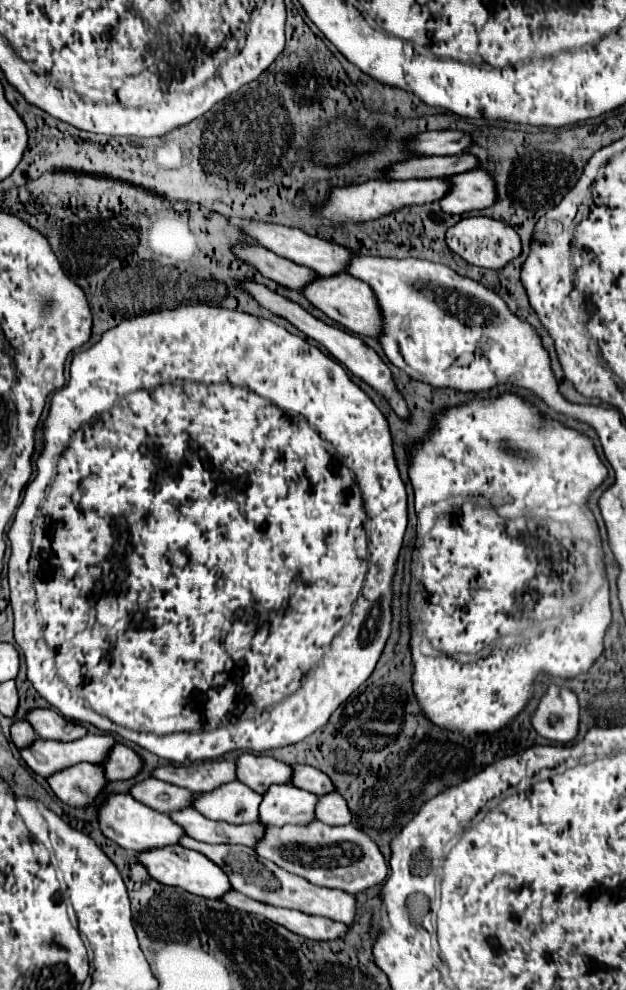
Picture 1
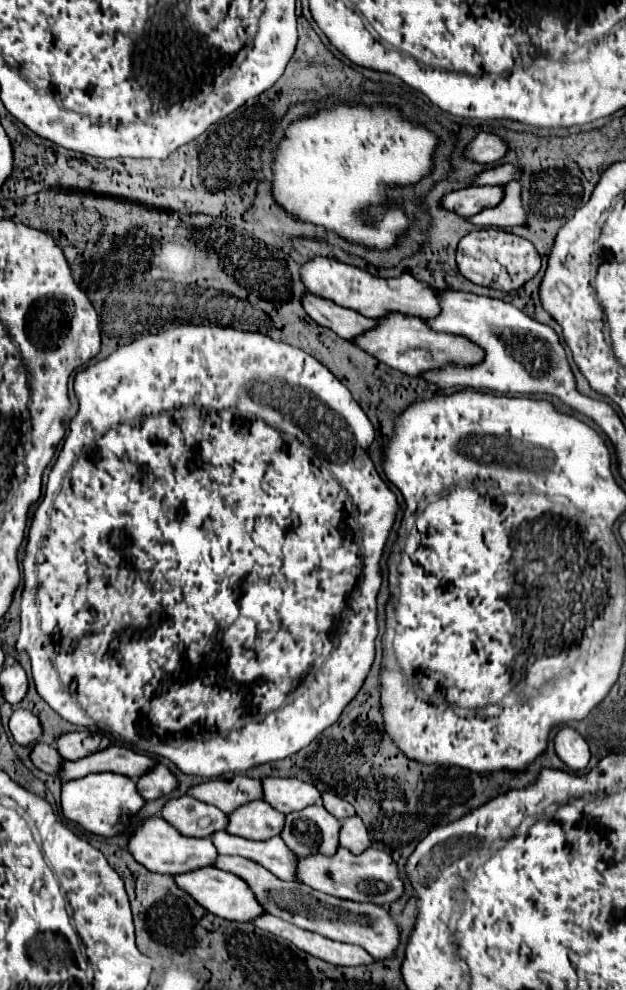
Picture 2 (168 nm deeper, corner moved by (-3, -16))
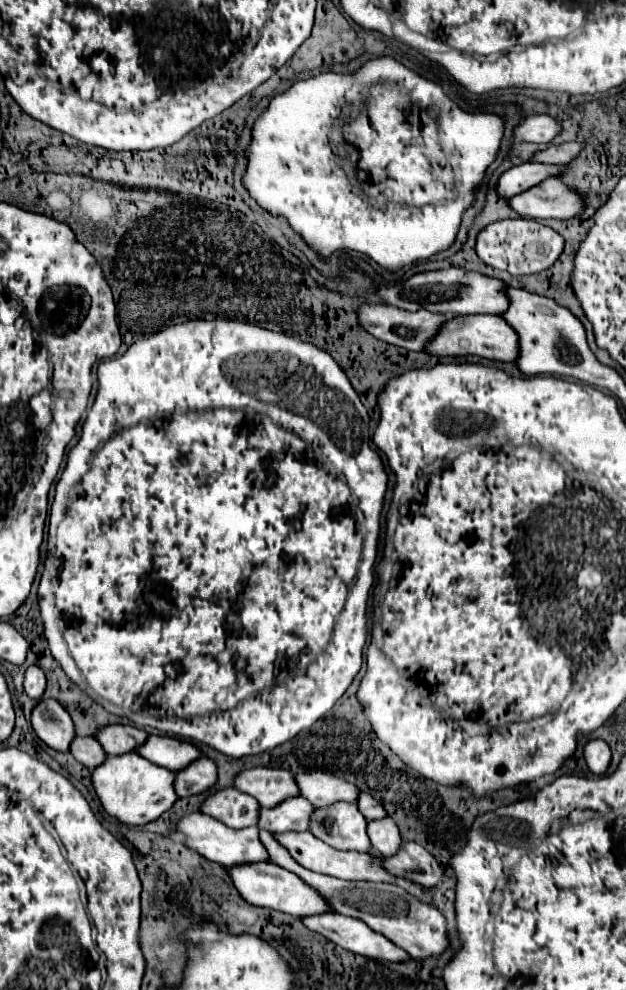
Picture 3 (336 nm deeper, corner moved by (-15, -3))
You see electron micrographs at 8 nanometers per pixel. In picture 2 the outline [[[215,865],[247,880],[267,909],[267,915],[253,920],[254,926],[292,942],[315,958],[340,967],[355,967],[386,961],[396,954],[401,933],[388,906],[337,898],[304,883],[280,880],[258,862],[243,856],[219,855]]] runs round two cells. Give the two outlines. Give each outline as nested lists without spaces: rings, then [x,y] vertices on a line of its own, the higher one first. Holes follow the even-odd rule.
[[[219,855],[216,857],[215,865],[221,870],[233,872],[247,880],[259,901],[267,909],[267,914],[279,916],[303,930],[317,932],[337,942],[356,944],[367,950],[375,961],[386,961],[396,954],[401,933],[388,906],[337,898],[304,883],[280,880],[258,862],[243,856]]]
[[[271,914],[262,915],[253,920],[254,926],[284,938],[297,946],[299,950],[307,952],[324,962],[340,967],[355,967],[373,964],[375,958],[367,950],[347,942],[337,942],[326,938],[317,932],[303,930],[298,926]]]

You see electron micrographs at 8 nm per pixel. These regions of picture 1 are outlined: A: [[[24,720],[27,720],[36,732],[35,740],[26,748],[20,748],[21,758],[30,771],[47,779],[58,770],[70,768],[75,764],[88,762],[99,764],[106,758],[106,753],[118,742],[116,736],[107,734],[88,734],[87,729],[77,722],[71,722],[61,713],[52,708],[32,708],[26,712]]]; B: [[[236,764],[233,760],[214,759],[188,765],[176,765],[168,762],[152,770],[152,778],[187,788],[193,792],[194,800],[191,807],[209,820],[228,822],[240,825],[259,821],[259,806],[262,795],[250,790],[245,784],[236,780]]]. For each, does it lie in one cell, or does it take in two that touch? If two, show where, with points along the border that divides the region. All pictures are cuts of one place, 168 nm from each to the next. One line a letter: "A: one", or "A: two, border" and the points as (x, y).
A: two, border (87, 734), (73, 741), (60, 741), (37, 736)
B: two, border (235, 779), (221, 783), (208, 791), (200, 791), (195, 794)

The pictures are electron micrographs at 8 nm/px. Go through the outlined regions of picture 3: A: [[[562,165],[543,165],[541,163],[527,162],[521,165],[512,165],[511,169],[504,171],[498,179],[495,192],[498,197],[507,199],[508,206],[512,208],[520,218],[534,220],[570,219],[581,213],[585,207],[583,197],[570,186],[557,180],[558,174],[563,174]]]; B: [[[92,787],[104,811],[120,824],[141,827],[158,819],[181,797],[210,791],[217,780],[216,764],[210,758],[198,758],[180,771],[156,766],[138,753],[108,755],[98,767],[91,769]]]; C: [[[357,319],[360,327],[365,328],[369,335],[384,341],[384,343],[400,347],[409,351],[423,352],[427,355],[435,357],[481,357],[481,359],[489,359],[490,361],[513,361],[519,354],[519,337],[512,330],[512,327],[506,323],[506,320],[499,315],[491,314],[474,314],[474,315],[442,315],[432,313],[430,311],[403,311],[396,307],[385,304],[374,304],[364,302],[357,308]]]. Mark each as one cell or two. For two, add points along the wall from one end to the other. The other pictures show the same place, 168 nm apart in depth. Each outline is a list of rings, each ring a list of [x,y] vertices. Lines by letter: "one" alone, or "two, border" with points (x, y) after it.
A: two, border (555, 177), (546, 177), (535, 185), (507, 199)
B: two, border (175, 772), (172, 787), (179, 797)
C: two, border (447, 316), (446, 320), (425, 346), (425, 350)

